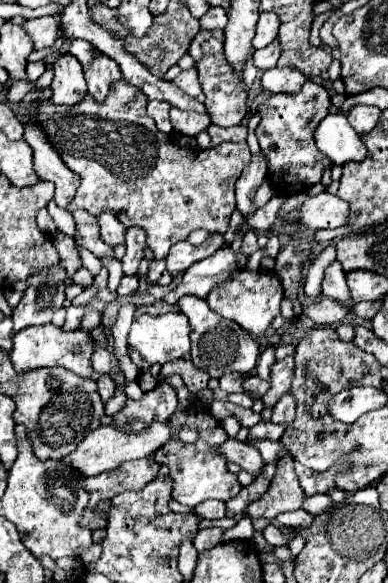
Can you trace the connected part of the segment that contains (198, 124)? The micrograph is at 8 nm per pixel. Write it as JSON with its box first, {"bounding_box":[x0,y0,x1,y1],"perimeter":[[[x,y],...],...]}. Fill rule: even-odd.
{"bounding_box":[170,107,210,135],"perimeter":[[[178,107],[170,109],[170,121],[174,125],[176,131],[184,133],[184,135],[198,135],[200,131],[204,131],[210,125],[210,117],[208,113],[198,113],[198,111],[184,111]]]}

